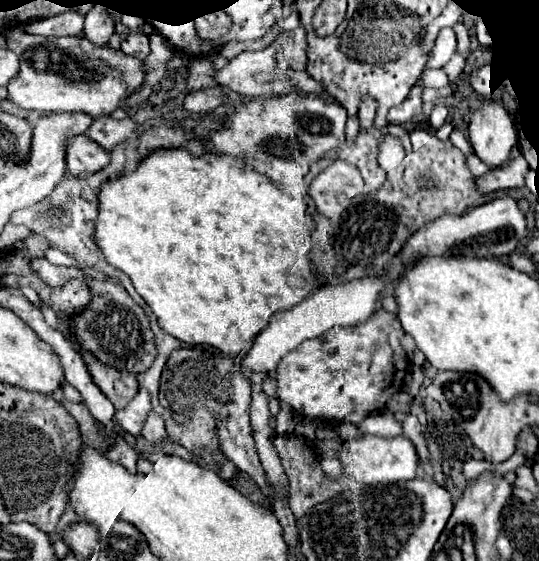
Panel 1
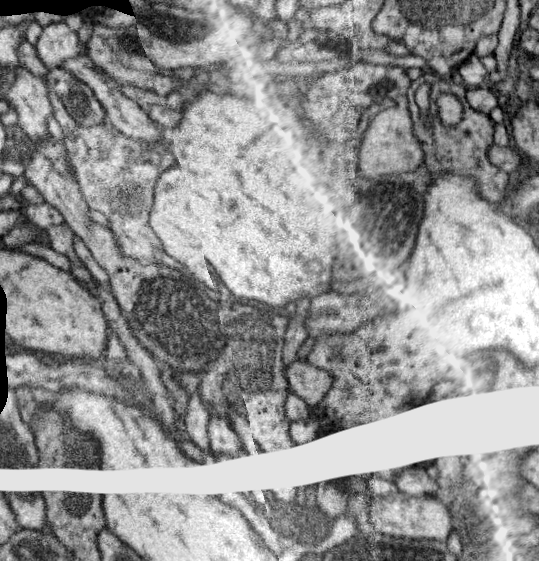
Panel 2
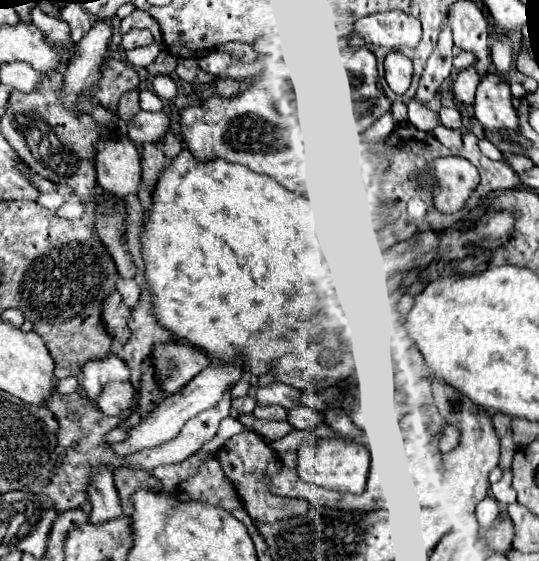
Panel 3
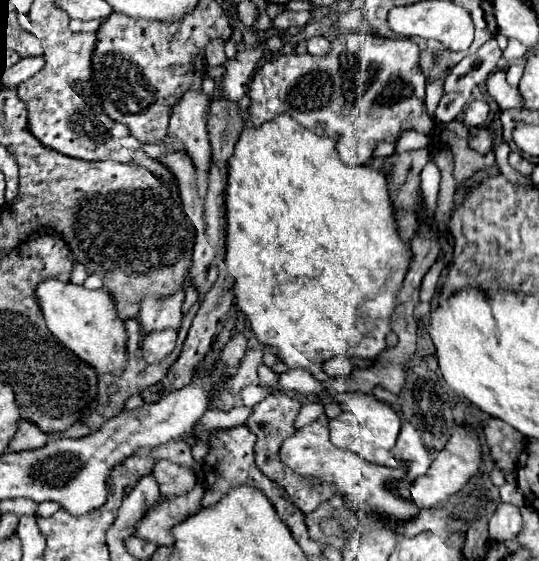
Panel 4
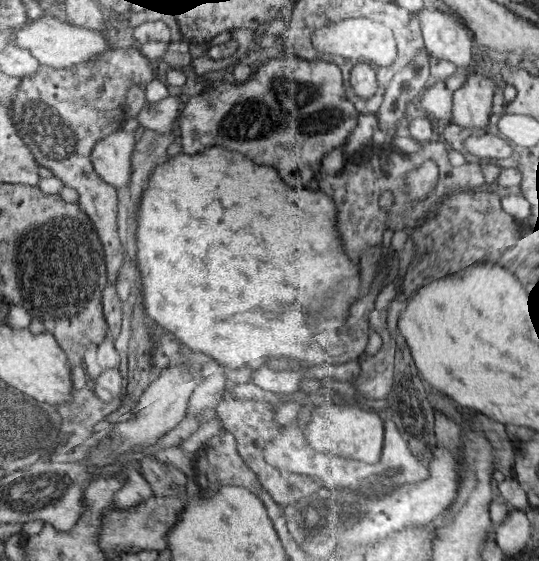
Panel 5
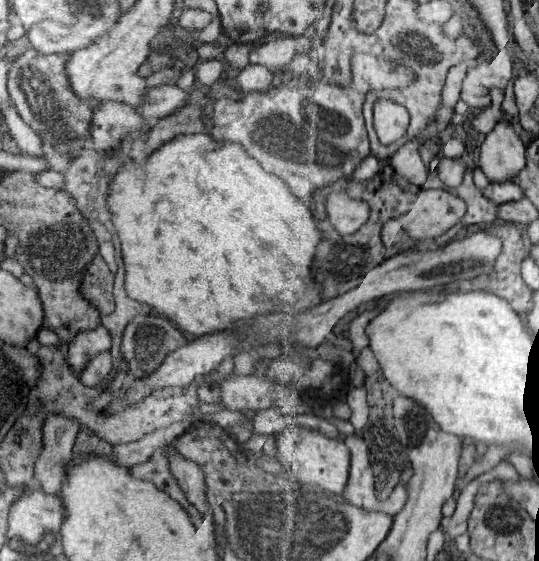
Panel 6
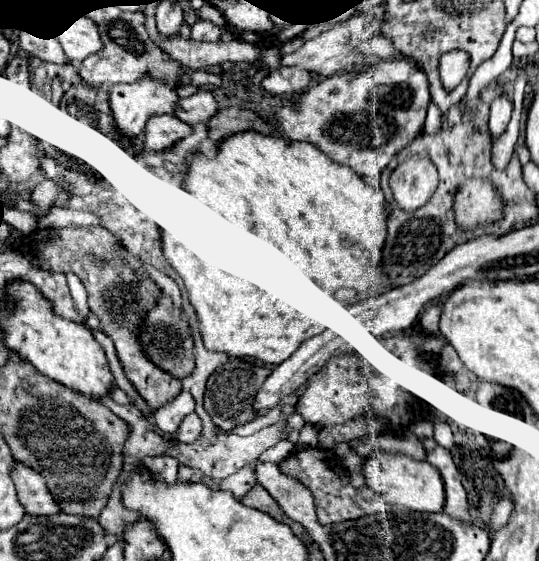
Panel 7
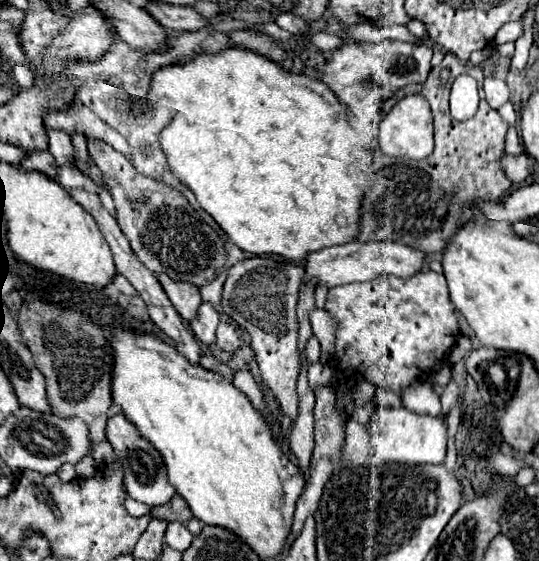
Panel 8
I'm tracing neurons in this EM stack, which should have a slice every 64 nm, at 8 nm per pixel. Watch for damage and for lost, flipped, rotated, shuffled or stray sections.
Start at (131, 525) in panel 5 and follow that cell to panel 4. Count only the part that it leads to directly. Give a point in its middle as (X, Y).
(156, 527)

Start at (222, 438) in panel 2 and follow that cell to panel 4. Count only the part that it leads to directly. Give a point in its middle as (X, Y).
(156, 346)

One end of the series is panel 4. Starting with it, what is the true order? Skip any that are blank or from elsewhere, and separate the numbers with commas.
4, 5, 3, 6, 7, 1, 8, 2

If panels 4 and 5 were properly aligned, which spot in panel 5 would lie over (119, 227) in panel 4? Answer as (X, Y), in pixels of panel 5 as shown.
(43, 264)

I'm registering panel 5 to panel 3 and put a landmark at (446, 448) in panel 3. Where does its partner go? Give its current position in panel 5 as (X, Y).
(444, 447)

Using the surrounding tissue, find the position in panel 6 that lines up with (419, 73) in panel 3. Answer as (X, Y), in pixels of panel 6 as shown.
(413, 123)

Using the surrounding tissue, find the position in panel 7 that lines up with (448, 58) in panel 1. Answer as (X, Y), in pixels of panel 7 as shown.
(537, 14)

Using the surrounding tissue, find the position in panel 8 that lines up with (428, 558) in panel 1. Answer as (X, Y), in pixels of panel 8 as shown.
(431, 548)

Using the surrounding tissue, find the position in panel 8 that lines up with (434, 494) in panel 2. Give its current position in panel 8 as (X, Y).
(439, 415)

